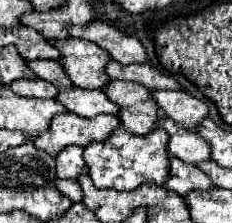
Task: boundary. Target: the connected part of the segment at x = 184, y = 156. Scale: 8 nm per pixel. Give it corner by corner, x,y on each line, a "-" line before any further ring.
158,118
158,126
164,128
170,136
168,152
172,156
180,158
182,162
190,162
190,164
210,158
208,142
204,142
196,132
188,132
188,130
180,128
170,118

